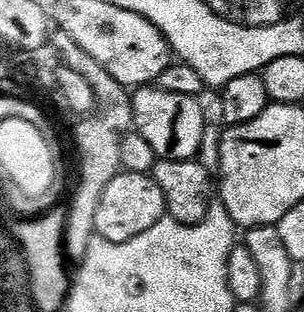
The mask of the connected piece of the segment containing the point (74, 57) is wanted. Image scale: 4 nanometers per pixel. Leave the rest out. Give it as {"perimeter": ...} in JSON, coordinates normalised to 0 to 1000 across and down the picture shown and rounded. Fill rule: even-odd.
{"perimeter":[[[181,93],[168,112],[164,131],[168,151],[178,147],[178,163],[194,186],[194,196],[230,218],[257,240],[280,250],[303,276],[303,295],[313,327],[313,356],[303,369],[273,375],[266,391],[250,410],[250,462],[257,468],[257,487],[263,494],[263,583],[257,590],[257,609],[243,635],[243,654],[237,673],[224,679],[220,696],[220,734],[217,760],[211,766],[211,801],[220,824],[243,840],[263,840],[276,817],[286,814],[289,782],[309,760],[309,724],[316,663],[329,647],[329,628],[342,622],[342,609],[368,583],[388,554],[398,554],[401,516],[395,513],[395,462],[401,458],[401,433],[424,426],[438,407],[441,362],[434,359],[434,308],[418,279],[391,269],[375,256],[352,228],[326,202],[289,176],[289,167],[276,167],[276,154],[253,141],[250,128],[237,125],[237,115],[197,93]]]}

